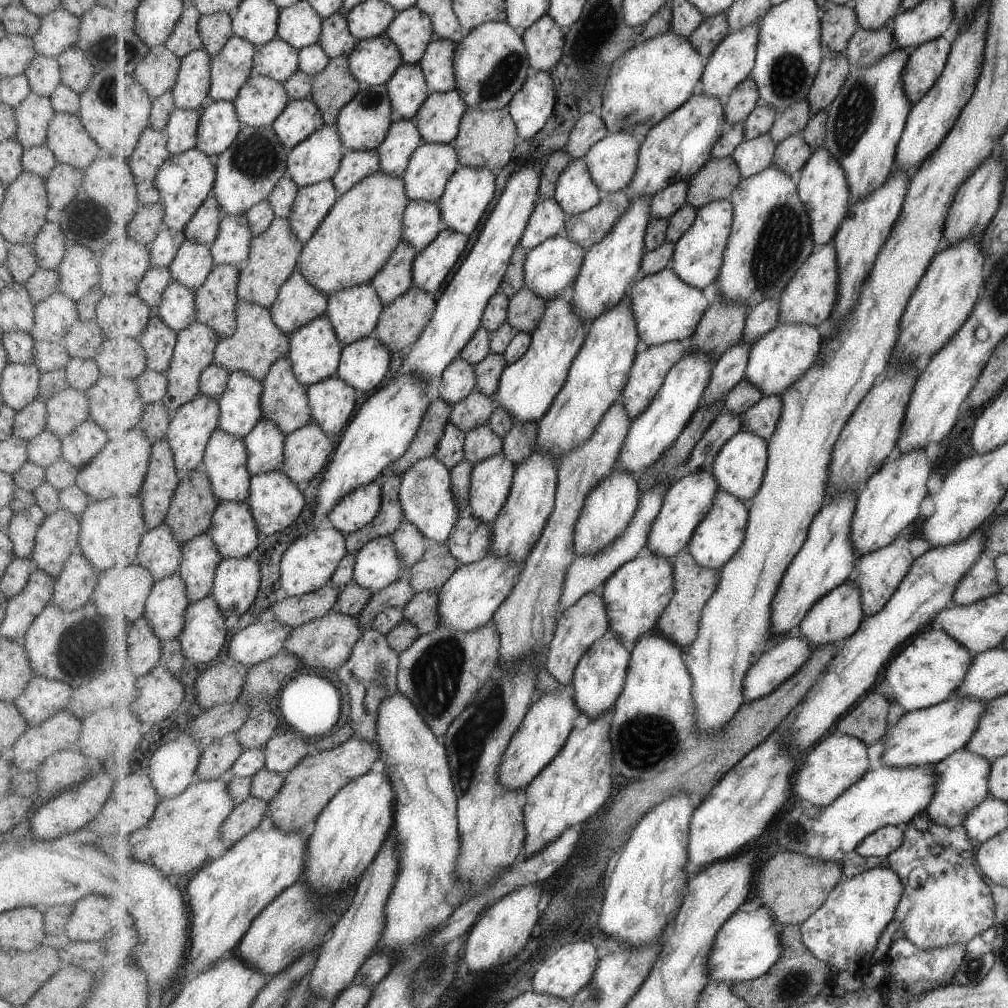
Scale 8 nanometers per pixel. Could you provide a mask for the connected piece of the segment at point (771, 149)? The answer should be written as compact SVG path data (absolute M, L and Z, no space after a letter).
M763 134L752 140L745 140L739 144L732 158L742 173L742 178L751 178L773 165L777 143L770 134Z

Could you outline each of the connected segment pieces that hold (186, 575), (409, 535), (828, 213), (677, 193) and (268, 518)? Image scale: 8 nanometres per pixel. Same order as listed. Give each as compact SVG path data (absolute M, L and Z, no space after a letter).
M209 533L193 538L183 544L183 554L179 574L187 586L189 600L195 603L208 598L215 584L217 566L224 560L213 538Z
M405 522L403 526L393 532L392 540L395 542L397 554L401 556L401 566L403 570L410 569L423 560L427 546L425 546L425 536L421 530L411 522Z
M829 148L815 149L809 163L805 164L797 179L799 197L808 209L811 218L811 230L815 244L818 248L830 244L844 224L851 207L851 188L843 164L837 162L837 158L829 152Z
M681 180L667 186L660 194L653 196L651 212L654 218L671 218L684 205L687 205L687 194L692 180Z
M283 471L252 476L250 489L251 496L247 503L253 512L260 534L267 536L293 527L307 505L303 487L297 486Z

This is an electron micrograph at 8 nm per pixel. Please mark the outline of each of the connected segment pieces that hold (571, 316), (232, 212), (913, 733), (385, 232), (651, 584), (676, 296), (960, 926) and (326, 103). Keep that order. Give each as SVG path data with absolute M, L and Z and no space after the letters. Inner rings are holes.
M572 292L548 301L542 322L531 334L531 347L527 354L508 365L504 354L490 353L475 365L476 389L485 392L498 406L503 406L516 421L539 423L552 408L556 397L565 387L570 369L577 354L584 348L588 338L589 324L573 306Z
M270 126L243 128L231 148L215 159L216 184L212 196L217 198L226 216L245 216L253 206L268 201L277 184L287 175L288 154L289 150Z
M957 692L941 704L919 711L902 711L896 717L893 728L889 728L883 738L881 762L889 768L936 766L953 752L967 747L979 728L985 710L988 706L981 699Z
M381 171L369 176L350 192L340 196L313 239L304 244L296 270L301 272L317 290L321 290L328 297L337 294L337 292L361 286L361 284L372 283L375 276L378 276L379 272L392 259L393 252L396 252L401 242L405 241L403 220L409 202L403 177L389 176Z
M645 547L634 560L625 564L604 586L602 596L605 598L607 608L609 608L610 630L613 630L621 640L637 640L641 634L648 635L657 630L661 613L668 607L675 594L674 561L657 556Z
M667 242L651 252L646 252L642 260L640 278L629 291L642 347L645 348L673 341L691 340L709 308L709 300L705 298L703 290L689 286L671 267L675 245L676 243Z
M912 823L903 826L905 829L905 843L896 852L891 852L886 861L888 867L895 870L903 884L905 884L904 896L894 921L899 922L898 929L905 934L905 938L911 940L919 948L942 948L949 944L968 944L980 936L985 930L995 927L996 901L991 894L991 886L985 882L985 878L979 874L978 863L975 860L975 848L971 844L967 830L963 824L956 828L948 828L932 823L926 832L918 830ZM941 846L943 852L935 854L933 848Z
M349 57L331 58L324 72L313 77L313 100L327 125L337 125L341 110L352 102L363 85L356 80L349 66Z

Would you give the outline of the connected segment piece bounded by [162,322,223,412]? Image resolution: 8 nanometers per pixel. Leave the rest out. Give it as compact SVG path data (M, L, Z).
M201 322L185 328L185 331L178 334L172 364L169 371L165 373L169 380L169 389L162 400L171 412L179 410L181 406L189 404L191 400L197 399L197 396L200 395L199 382L201 374L203 374L203 370L206 370L214 363L215 352L222 339L222 336L219 336L211 326L201 324Z

